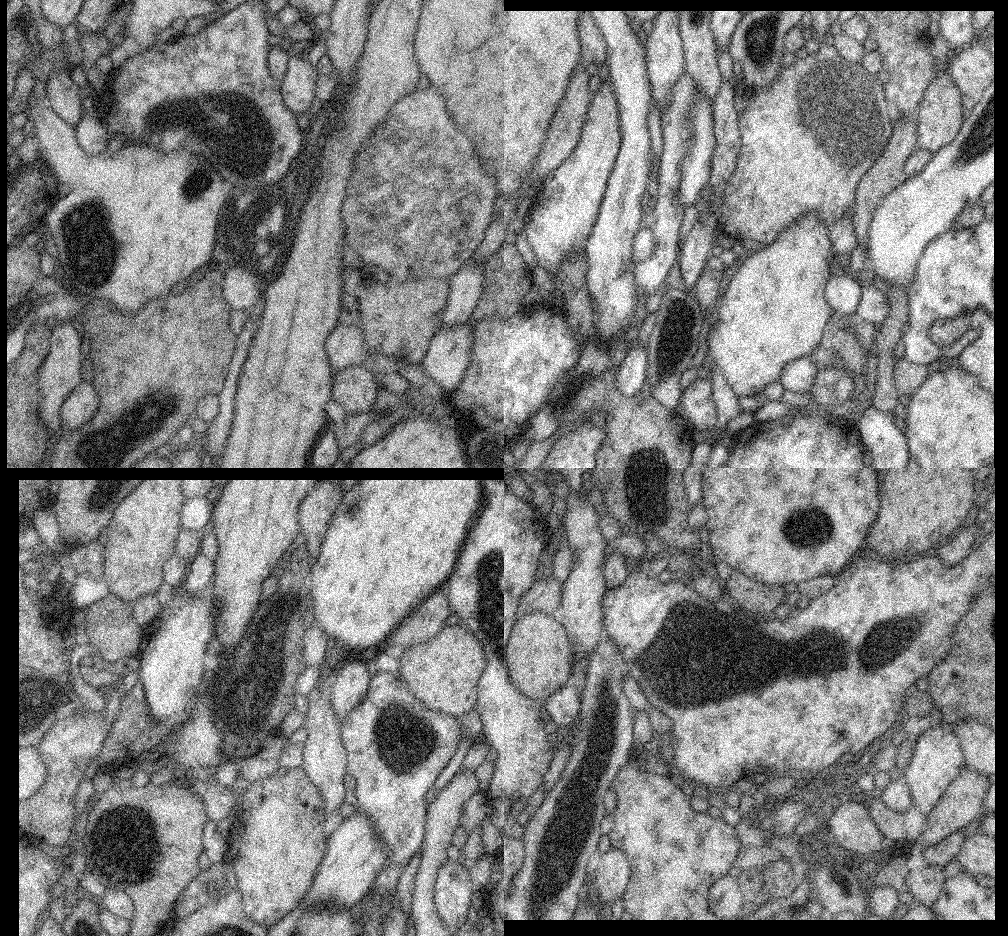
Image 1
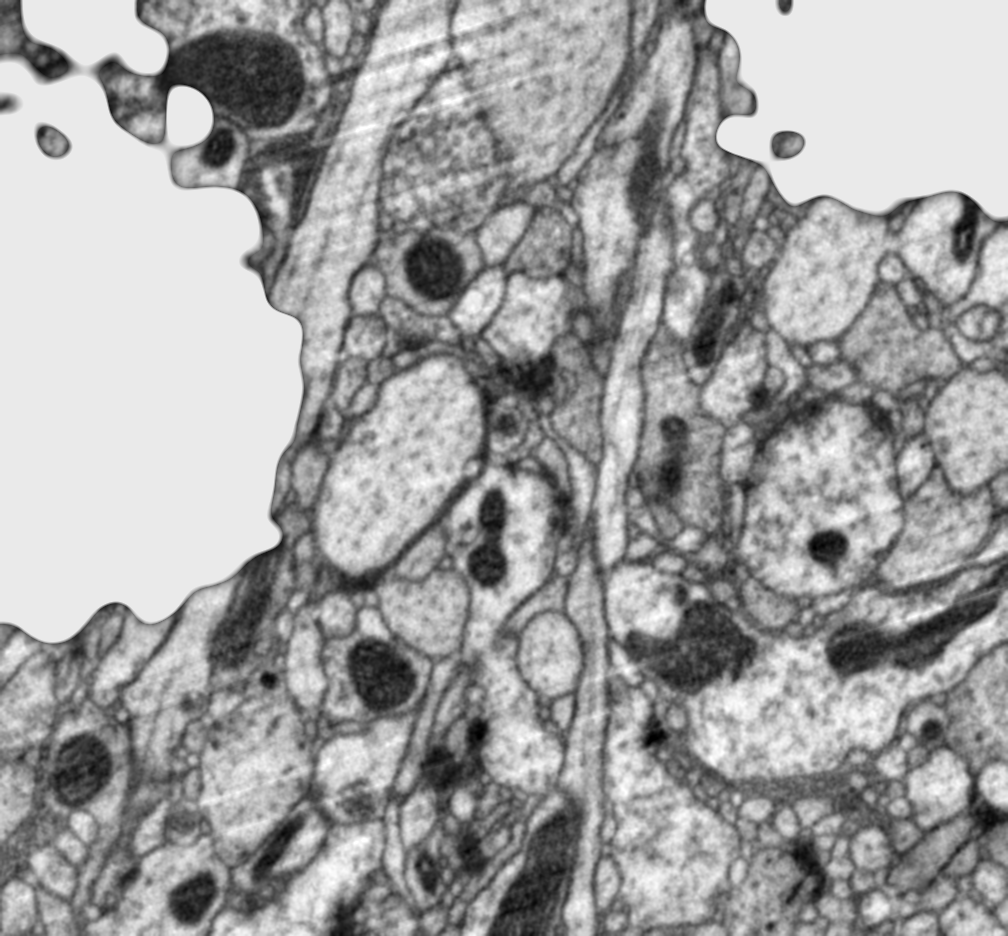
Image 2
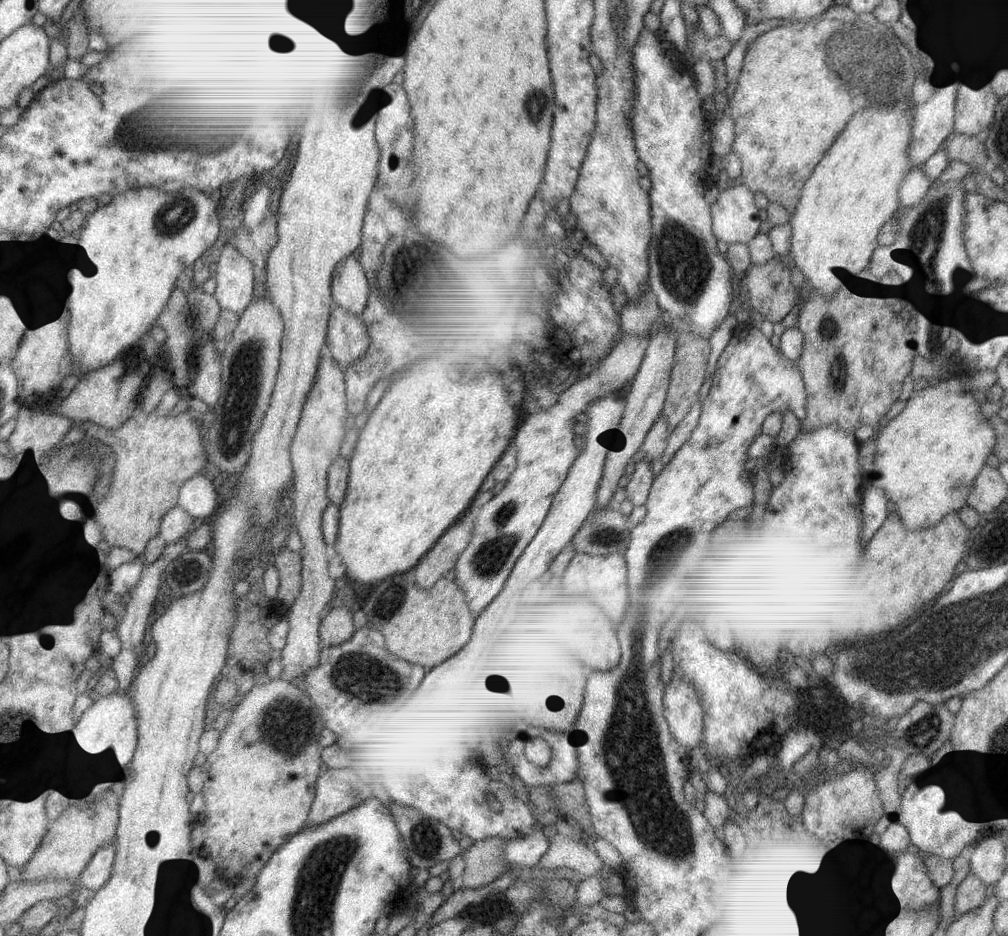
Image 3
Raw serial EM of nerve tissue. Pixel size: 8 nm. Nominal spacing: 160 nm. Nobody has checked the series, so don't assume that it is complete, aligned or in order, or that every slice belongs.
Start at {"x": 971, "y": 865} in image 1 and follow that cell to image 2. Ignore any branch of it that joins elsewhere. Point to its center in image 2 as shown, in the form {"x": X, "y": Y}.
{"x": 993, "y": 881}

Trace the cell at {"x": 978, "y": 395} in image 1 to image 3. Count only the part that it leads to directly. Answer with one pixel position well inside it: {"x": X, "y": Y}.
{"x": 926, "y": 460}

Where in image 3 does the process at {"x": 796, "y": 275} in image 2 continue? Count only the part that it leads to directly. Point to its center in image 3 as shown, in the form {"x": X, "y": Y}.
{"x": 835, "y": 231}

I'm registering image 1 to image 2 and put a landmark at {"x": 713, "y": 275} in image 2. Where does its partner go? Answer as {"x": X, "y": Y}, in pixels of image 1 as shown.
{"x": 675, "y": 301}

